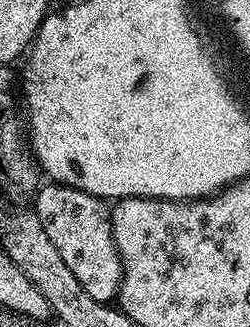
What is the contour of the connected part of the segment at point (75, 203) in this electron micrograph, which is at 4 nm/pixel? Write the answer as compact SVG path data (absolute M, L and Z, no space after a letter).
M57 183L43 184L34 199L33 212L44 223L44 231L48 239L56 243L56 251L60 251L64 263L72 267L80 287L84 287L92 299L113 302L122 282L122 260L112 235L111 206L101 197L93 197L72 185Z

